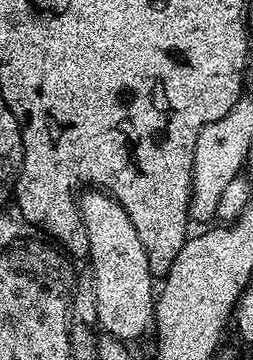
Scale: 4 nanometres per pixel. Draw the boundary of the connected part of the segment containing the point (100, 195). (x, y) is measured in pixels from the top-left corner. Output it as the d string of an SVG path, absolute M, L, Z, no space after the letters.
M86 189L80 195L79 209L89 241L87 262L93 265L91 293L97 301L97 326L105 329L110 338L137 338L148 326L150 329L155 318L155 275L149 267L143 240L139 240L128 212L103 190Z

